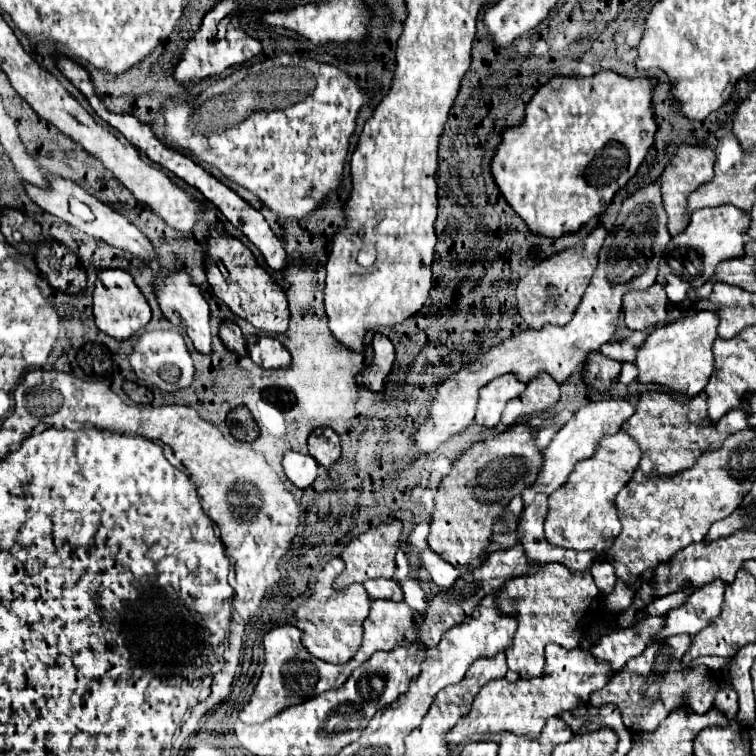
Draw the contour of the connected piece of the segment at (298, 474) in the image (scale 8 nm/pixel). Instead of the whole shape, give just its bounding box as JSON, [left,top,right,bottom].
[282,450,318,488]

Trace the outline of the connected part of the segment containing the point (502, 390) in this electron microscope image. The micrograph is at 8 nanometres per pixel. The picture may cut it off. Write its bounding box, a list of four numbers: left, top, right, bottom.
[474,376,526,428]

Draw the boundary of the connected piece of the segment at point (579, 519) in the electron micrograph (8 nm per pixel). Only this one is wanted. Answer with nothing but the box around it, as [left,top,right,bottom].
[544,432,640,556]

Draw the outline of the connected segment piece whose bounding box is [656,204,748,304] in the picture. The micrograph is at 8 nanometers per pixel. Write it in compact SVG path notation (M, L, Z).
M720 206L720 208L702 208L692 212L690 224L684 232L674 236L668 242L666 254L660 260L656 282L664 286L670 302L680 304L686 300L686 292L690 288L700 288L708 278L714 274L714 268L722 260L740 258L744 256L746 244L746 230L748 230L748 212L740 212L740 208Z

